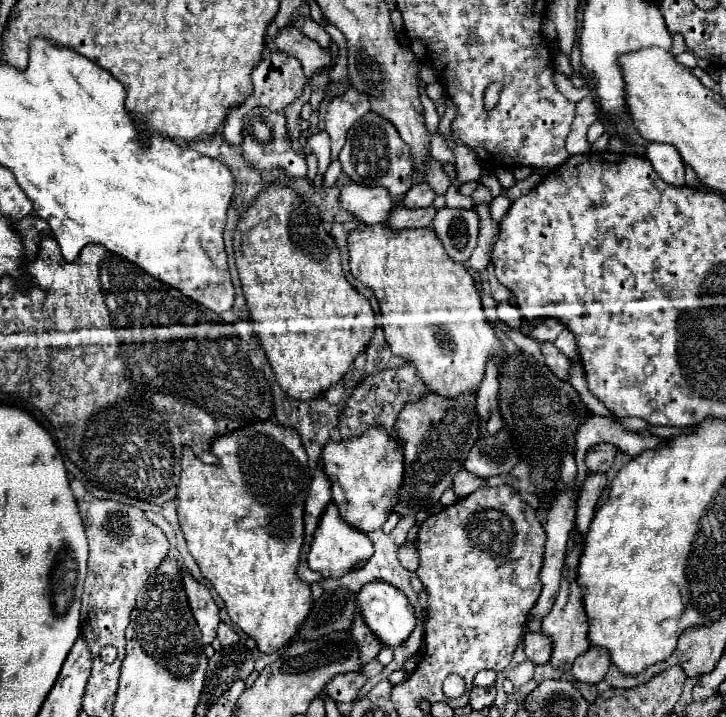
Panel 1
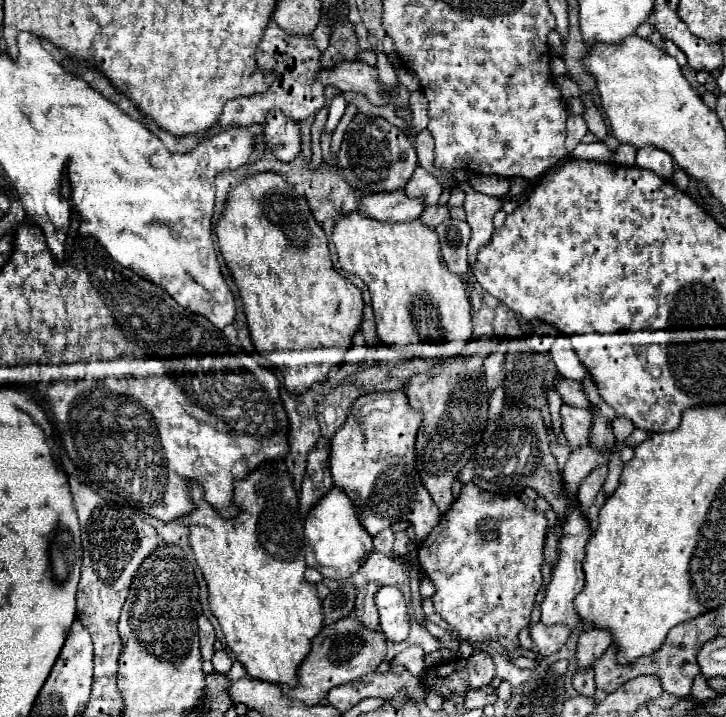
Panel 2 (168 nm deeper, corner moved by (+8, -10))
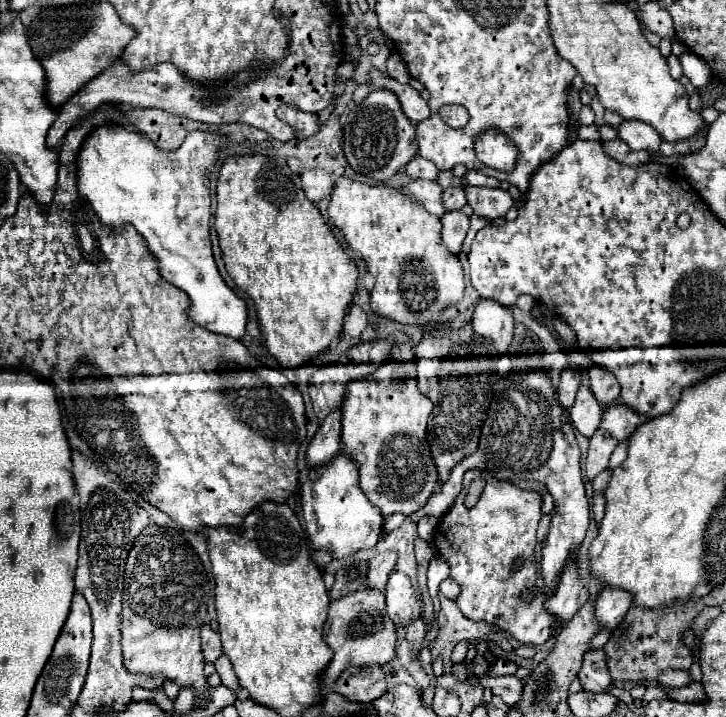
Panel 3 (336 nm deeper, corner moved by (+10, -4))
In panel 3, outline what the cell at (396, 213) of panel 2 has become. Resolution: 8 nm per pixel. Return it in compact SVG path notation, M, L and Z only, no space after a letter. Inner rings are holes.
M412 180L406 186L400 188L404 194L412 196L416 202L420 202L430 214L434 216L444 216L446 210L442 206L442 188L438 182L430 182L430 180Z

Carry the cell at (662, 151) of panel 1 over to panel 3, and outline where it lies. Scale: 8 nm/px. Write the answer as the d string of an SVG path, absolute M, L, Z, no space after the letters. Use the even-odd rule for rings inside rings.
M622 122L618 128L618 136L632 148L632 150L646 150L656 154L660 150L662 138L656 130L650 130L644 122Z

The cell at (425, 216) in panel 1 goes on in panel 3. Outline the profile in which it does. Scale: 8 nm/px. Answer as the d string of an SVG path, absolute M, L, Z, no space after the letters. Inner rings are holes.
M462 186L444 190L442 202L444 202L444 208L446 208L446 210L460 210L460 208L466 204L466 196L464 196Z

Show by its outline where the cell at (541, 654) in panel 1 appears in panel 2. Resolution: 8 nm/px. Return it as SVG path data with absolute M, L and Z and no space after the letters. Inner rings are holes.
M534 624L530 628L530 634L532 634L532 640L536 644L536 654L538 656L550 656L554 652L558 652L568 636L570 636L572 630L564 628L564 624L556 624L556 626L546 626L546 624Z

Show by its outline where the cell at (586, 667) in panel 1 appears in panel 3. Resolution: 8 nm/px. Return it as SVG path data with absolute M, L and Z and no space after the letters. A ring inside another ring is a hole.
M602 590L594 608L598 628L614 630L628 610L630 610L630 594L626 594L624 590Z

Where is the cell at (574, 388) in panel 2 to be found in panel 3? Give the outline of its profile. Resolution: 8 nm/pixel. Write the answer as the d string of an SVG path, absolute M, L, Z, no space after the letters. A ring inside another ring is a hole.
M586 372L582 374L580 392L576 394L576 402L568 410L568 414L572 418L572 424L578 428L578 432L584 434L586 438L590 438L594 434L594 430L598 428L602 410L600 410L598 402L594 402L594 394L590 392L590 382L586 378Z

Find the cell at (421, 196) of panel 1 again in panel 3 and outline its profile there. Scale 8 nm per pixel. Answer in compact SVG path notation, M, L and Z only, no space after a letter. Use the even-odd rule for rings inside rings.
M416 156L414 160L410 160L406 164L404 172L406 172L406 176L410 176L414 180L418 180L418 178L422 178L422 180L436 180L438 178L438 168L432 162L428 162L426 158L422 158L422 156Z

